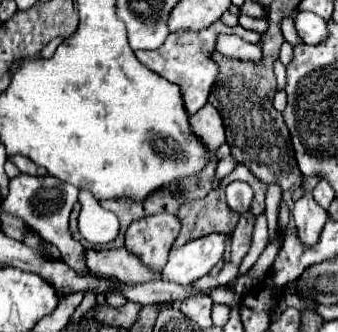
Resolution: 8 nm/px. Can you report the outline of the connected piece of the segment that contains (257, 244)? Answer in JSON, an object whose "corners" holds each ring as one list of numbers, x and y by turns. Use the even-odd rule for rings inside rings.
{"corners":[[258,215,258,221,256,221,256,227,254,227,254,237,252,237,252,247,248,251,248,255,244,257,242,265,240,265,240,273,246,273,254,263,256,259,260,257,260,253,264,251,268,243,268,229,266,229,266,217,264,215]]}

